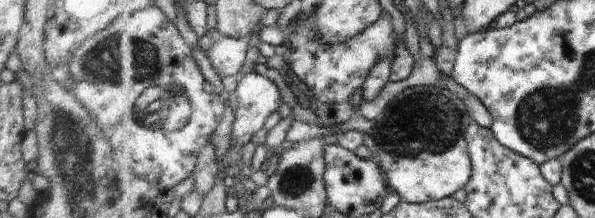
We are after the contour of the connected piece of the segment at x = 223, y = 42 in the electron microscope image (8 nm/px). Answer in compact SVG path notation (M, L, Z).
M222 36L214 41L207 56L218 71L218 75L225 80L228 77L238 76L238 73L244 69L248 51L250 51L250 45L246 41Z

